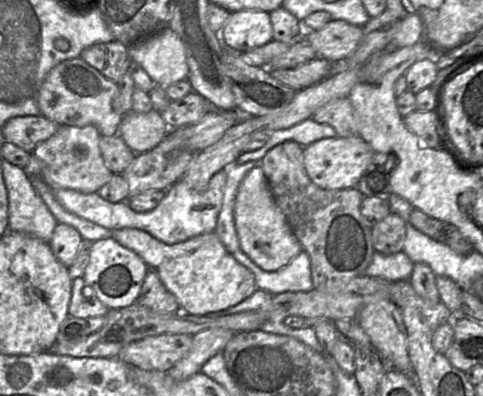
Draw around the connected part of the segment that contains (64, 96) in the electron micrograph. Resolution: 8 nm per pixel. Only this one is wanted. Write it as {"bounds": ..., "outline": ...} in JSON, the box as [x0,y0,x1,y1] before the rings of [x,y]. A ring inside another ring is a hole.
{"bounds":[38,56,123,136],"outline":[[[80,56],[65,60],[50,70],[38,93],[41,115],[60,126],[94,126],[101,136],[118,134],[123,118],[116,83],[108,80]]]}

